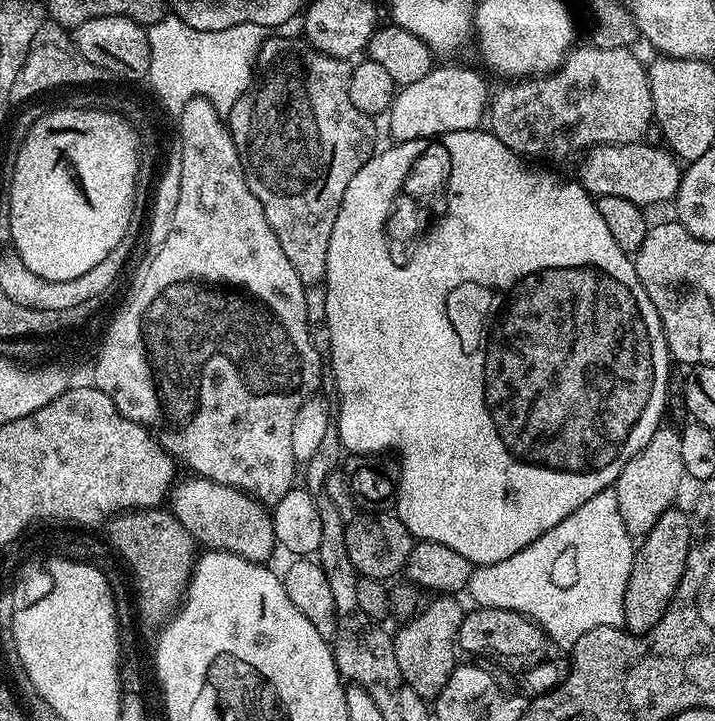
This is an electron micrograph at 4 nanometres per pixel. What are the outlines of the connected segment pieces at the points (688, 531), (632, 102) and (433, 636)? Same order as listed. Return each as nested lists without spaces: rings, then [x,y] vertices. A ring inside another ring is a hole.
[[[670,507],[662,518],[639,541],[632,557],[630,578],[626,582],[624,595],[623,627],[633,634],[649,632],[666,614],[672,595],[680,585],[682,574],[686,570],[686,558],[692,545],[692,521],[685,509]]]
[[[576,46],[565,55],[564,61],[560,67],[554,72],[549,72],[546,76],[534,76],[531,78],[520,78],[515,82],[508,82],[500,93],[493,95],[490,100],[490,120],[492,116],[491,135],[495,136],[508,147],[511,152],[516,153],[521,158],[532,158],[528,156],[572,156],[575,152],[583,153],[589,148],[594,148],[598,144],[634,144],[645,139],[644,136],[654,124],[652,114],[652,99],[650,98],[650,82],[648,81],[648,70],[645,61],[640,61],[635,56],[635,51],[627,48],[619,48],[618,50],[602,50],[595,46],[587,46],[588,48],[580,48]]]
[[[452,594],[437,595],[428,605],[425,603],[415,616],[405,619],[401,623],[404,625],[394,632],[394,654],[398,654],[398,670],[402,670],[402,678],[410,682],[414,694],[426,702],[435,701],[442,694],[442,686],[450,682],[450,674],[458,663],[456,635],[464,621],[466,608],[456,600],[459,599]]]

